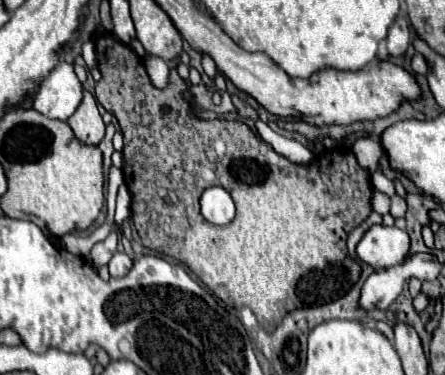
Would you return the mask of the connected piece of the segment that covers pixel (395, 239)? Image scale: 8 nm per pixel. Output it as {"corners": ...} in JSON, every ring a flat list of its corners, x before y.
{"corners":[[371,226,357,244,355,252,375,270,391,268,409,256,409,236,405,230,395,226]]}

